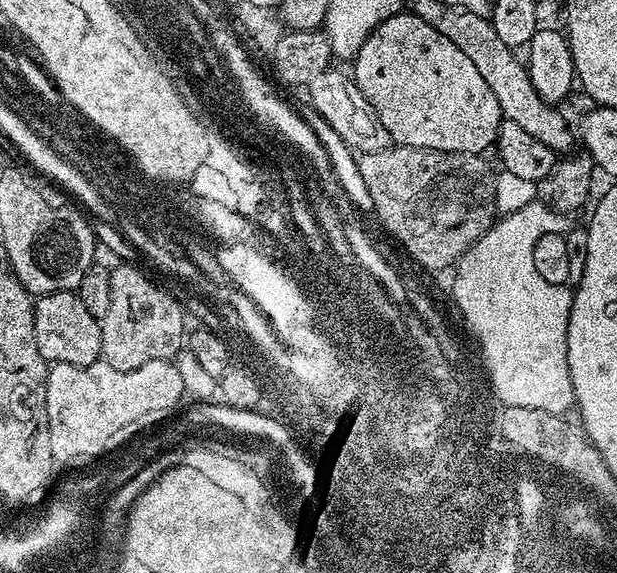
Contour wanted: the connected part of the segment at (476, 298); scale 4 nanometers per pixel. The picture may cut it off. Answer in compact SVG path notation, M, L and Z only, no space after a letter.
M529 203L495 221L462 254L452 271L454 303L459 313L466 318L471 333L477 338L477 348L487 344L491 347L500 345L500 351L504 351L504 363L526 363L526 379L542 379L542 387L517 387L516 384L498 383L498 395L502 395L502 399L510 399L510 403L520 409L562 411L562 407L570 403L572 377L568 369L568 317L574 292L565 283L552 285L552 281L544 281L544 277L536 273L536 265L532 262L532 249L536 249L536 241L548 233L563 234L567 227L567 216L552 210L547 203Z

